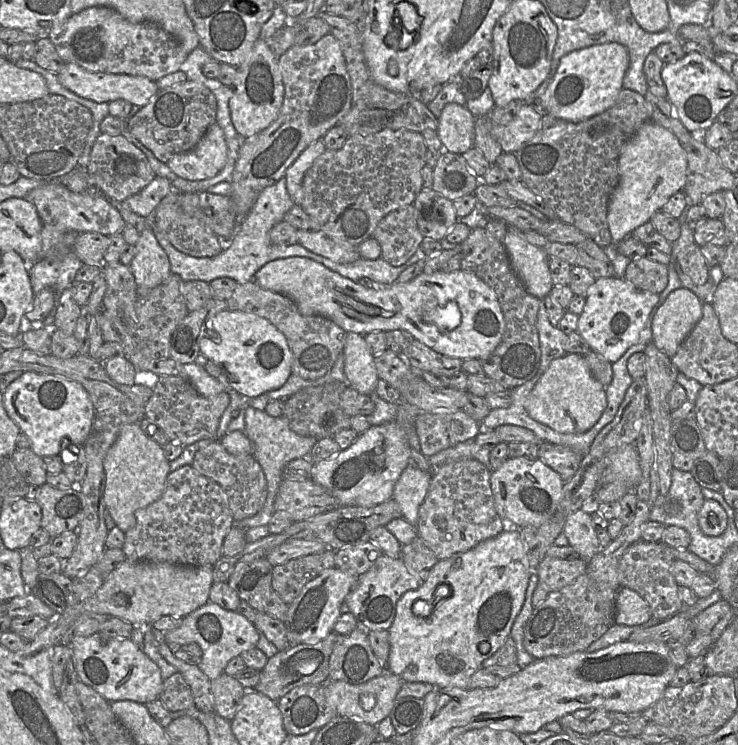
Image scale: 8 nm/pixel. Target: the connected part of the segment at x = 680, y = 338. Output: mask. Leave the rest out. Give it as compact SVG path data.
M673 290L657 309L652 320L652 342L673 357L702 316L702 304L691 290Z

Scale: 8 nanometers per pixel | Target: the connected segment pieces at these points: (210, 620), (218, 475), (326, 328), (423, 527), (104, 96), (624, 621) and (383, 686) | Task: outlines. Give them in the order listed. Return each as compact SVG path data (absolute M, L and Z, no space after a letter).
M210 601L187 615L179 628L168 631L164 635L166 643L198 644L202 649L202 656L197 666L211 681L225 672L225 667L231 659L240 656L244 651L255 648L260 638L255 624L245 616L237 611L226 610Z
M213 441L197 451L191 467L221 486L227 495L229 508L236 523L257 514L264 506L267 482L259 462L253 455L230 454L220 441Z
M256 281L238 284L232 296L226 300L228 310L251 313L270 321L286 338L292 353L291 374L303 379L316 379L324 376L334 365L337 357L343 352L347 332L333 321L322 316L303 316L296 304L286 295L266 290Z
M464 458L433 470L426 496L419 507L416 529L419 538L439 560L466 552L503 531L490 484L492 470L476 459Z
M65 63L57 74L59 82L76 95L96 103L109 103L114 100L125 100L132 105L145 106L159 90L157 83L144 76L126 74L107 74L90 72L74 63Z
M621 587L615 601L614 623L618 625L641 625L651 619L649 604L637 592Z
M385 671L362 684L349 684L344 681L327 681L324 686L328 702L335 707L338 716L356 717L371 725L377 726L390 712L397 699L397 693L405 681L399 676Z

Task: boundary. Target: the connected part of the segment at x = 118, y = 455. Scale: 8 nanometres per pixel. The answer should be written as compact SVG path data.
M140 424L122 427L104 459L104 502L116 526L124 533L136 524L136 512L159 500L164 492L170 473L170 462L163 448L149 438Z

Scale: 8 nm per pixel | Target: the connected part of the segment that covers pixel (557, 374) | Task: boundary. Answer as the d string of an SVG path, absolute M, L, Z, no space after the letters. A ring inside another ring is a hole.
M566 353L551 361L525 401L528 415L559 433L583 433L592 428L607 405L605 387L594 378L583 355Z

